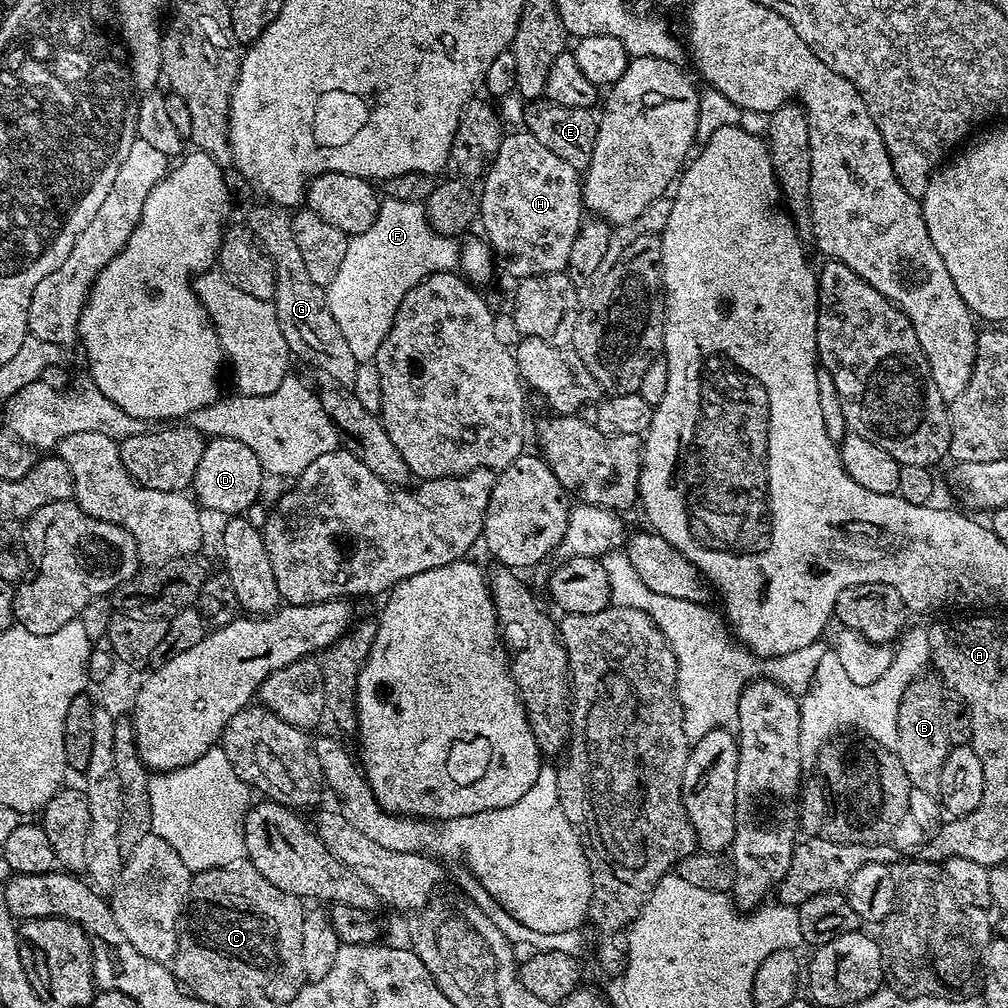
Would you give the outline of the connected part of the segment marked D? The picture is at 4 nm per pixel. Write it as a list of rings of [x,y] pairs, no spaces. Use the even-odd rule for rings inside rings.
[[[212,438],[204,445],[190,488],[201,509],[221,512],[224,518],[236,518],[259,501],[256,499],[264,488],[264,476],[264,463],[250,446],[242,446],[242,442],[228,438]]]

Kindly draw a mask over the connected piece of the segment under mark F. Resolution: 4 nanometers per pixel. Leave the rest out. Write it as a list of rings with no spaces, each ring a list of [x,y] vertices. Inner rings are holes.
[[[400,198],[385,199],[381,203],[374,226],[349,239],[346,258],[338,274],[326,285],[330,310],[340,329],[346,334],[346,342],[352,344],[357,361],[364,362],[379,353],[392,323],[396,320],[400,303],[404,301],[409,290],[419,286],[427,276],[453,271],[461,263],[461,251],[461,245],[453,237],[444,236],[432,228],[425,207],[414,208],[413,203],[405,203]]]

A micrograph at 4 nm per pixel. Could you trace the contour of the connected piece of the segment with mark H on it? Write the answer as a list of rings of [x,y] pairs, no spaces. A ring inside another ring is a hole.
[[[529,130],[522,132],[509,131],[504,137],[504,141],[500,144],[499,150],[496,151],[496,157],[492,160],[492,165],[486,169],[485,180],[482,180],[482,202],[479,223],[484,224],[483,235],[486,237],[487,243],[490,245],[493,253],[497,257],[504,256],[504,260],[508,263],[510,271],[516,275],[516,278],[526,276],[541,276],[542,274],[550,274],[551,272],[563,272],[569,266],[572,260],[572,252],[577,251],[578,241],[580,239],[580,226],[586,216],[584,206],[584,185],[582,183],[581,173],[574,166],[570,166],[570,162],[564,162],[562,158],[558,158],[558,154],[554,154],[554,150],[548,150],[546,146],[542,146],[542,142],[538,142],[538,138],[534,138],[534,134]]]

